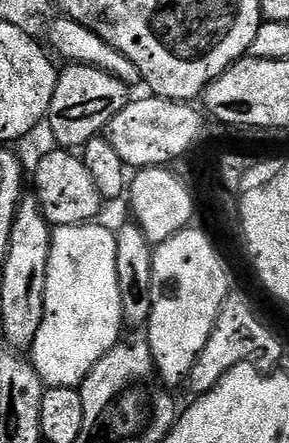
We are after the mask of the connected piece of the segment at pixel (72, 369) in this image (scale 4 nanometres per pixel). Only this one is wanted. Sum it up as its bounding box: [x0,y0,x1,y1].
[30,221,126,388]

